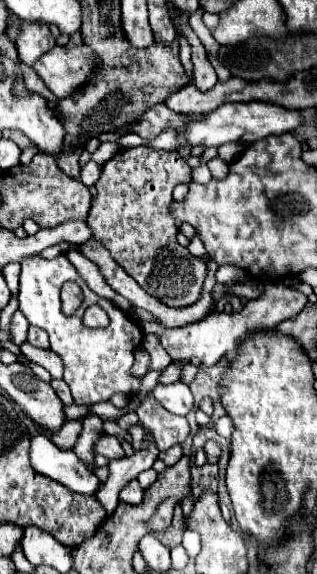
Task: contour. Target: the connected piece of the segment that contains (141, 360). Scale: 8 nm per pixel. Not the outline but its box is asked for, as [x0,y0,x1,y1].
[133,347,149,377]

